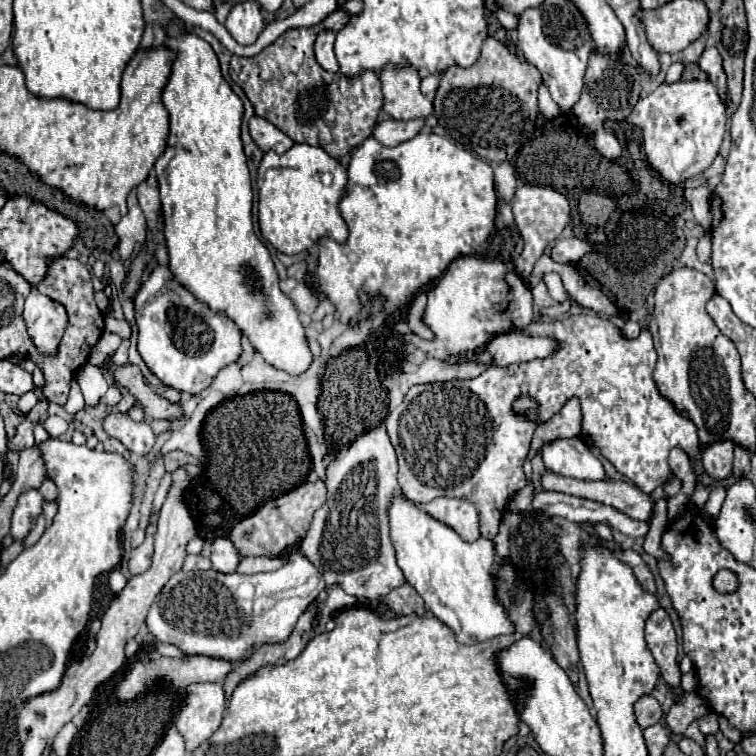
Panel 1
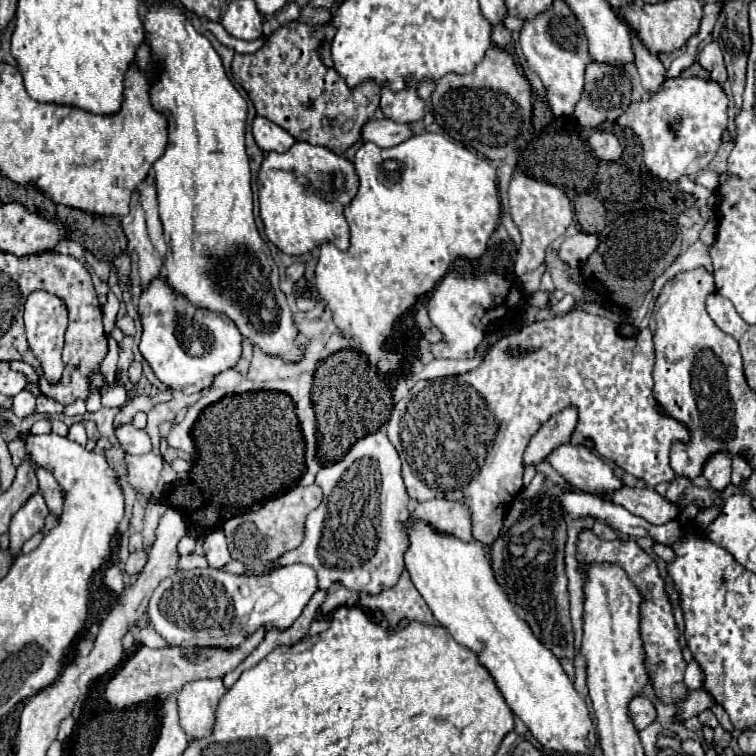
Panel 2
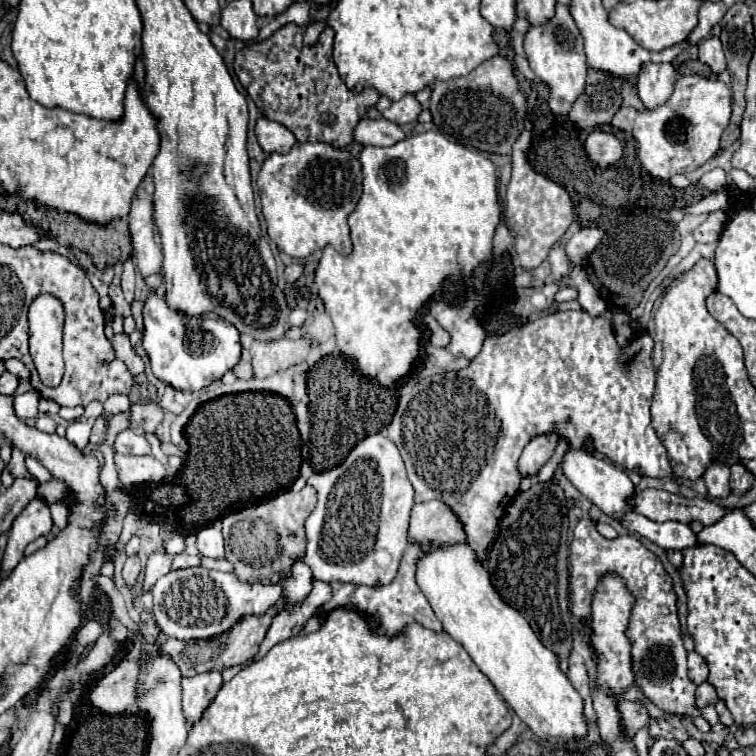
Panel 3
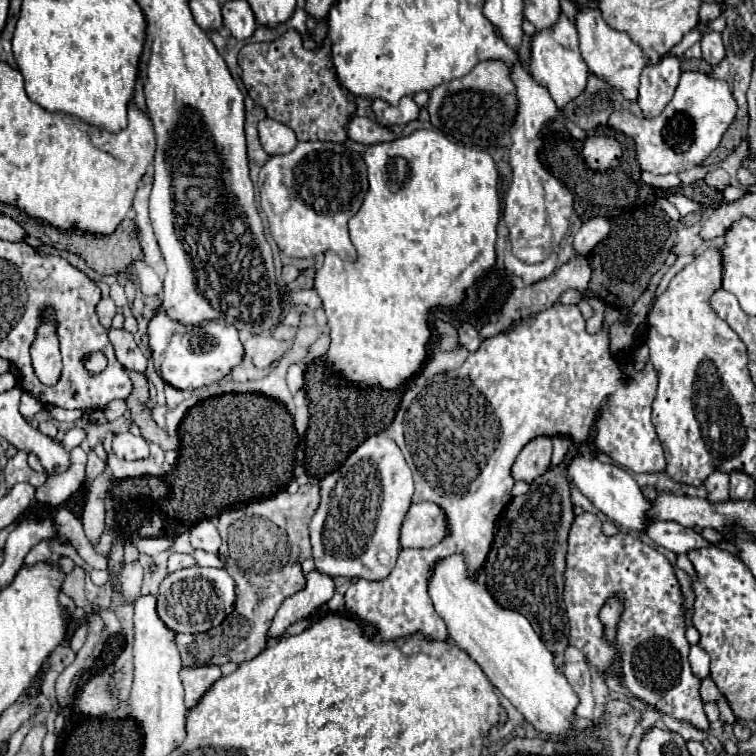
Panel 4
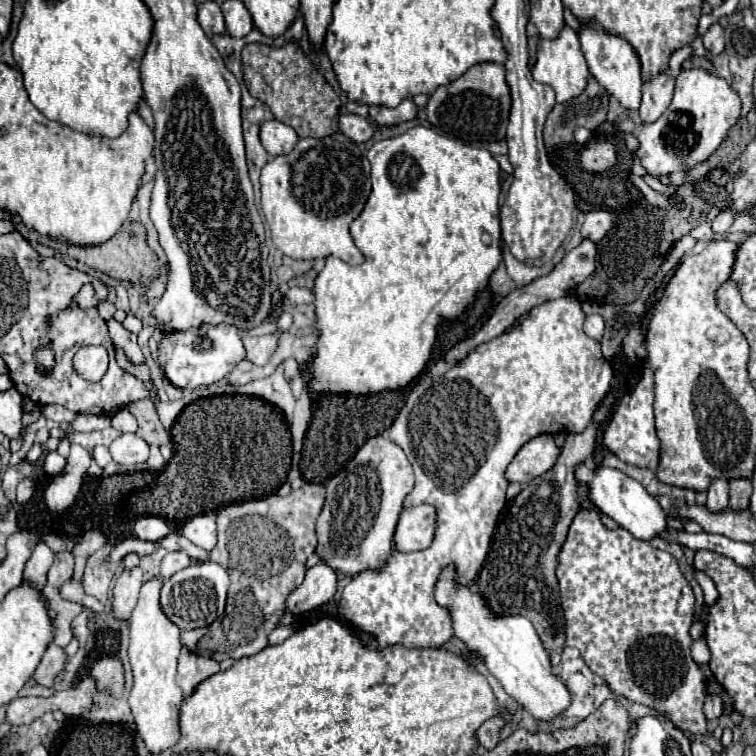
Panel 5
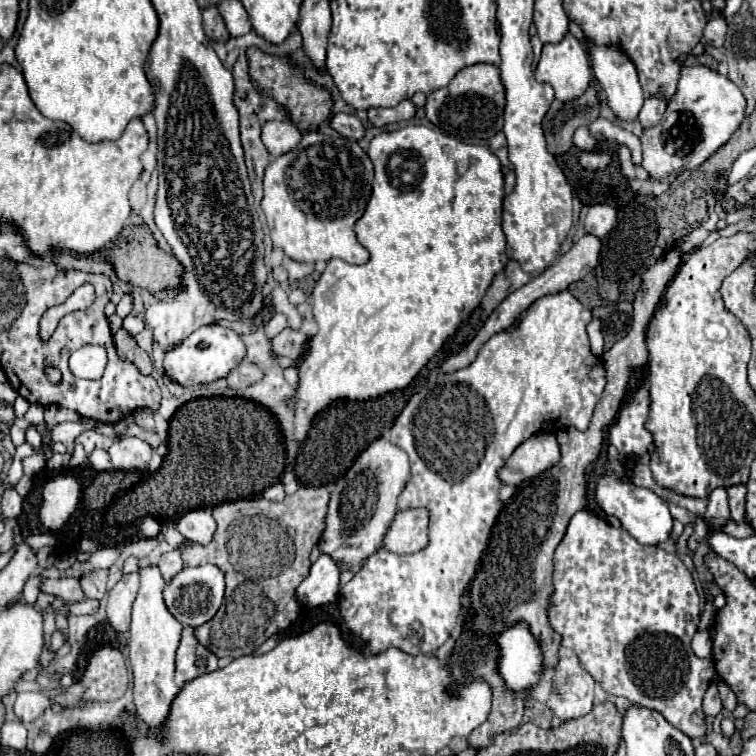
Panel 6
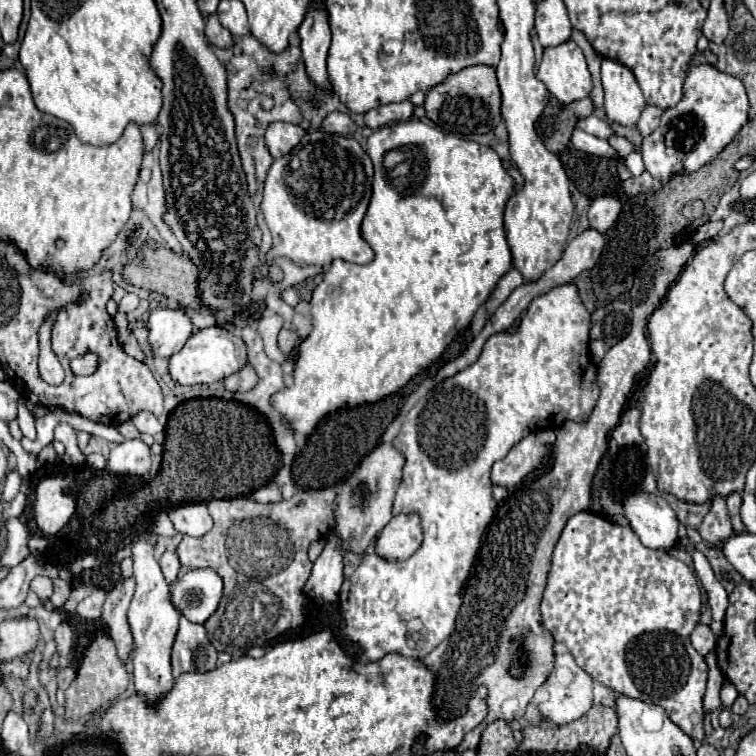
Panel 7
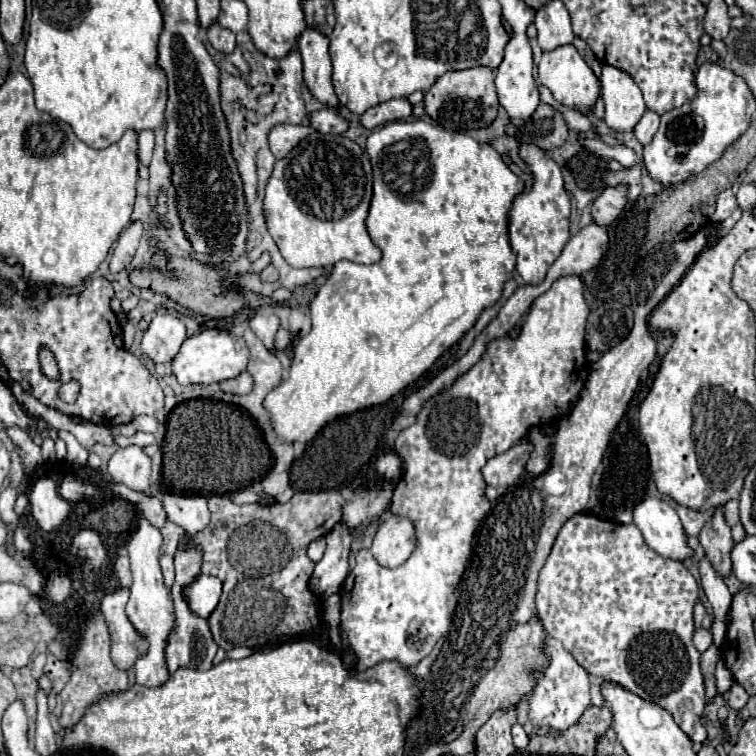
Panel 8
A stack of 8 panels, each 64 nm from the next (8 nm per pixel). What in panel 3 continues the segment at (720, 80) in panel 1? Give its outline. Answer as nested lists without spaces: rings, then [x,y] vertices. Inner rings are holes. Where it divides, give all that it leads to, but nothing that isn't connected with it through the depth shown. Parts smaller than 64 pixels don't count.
[[[716,36],[706,38],[698,46],[700,46],[700,54],[698,54],[700,62],[708,64],[714,74],[718,74],[718,72],[722,72],[726,68],[726,60],[724,60],[724,50],[722,50],[720,38],[716,38]]]

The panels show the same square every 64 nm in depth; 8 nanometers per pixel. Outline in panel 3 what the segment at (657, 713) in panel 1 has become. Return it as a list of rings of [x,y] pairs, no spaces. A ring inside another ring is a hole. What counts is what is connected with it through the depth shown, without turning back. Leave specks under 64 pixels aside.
[[[620,700],[618,702],[618,712],[620,712],[620,722],[624,724],[624,734],[630,736],[630,738],[640,728],[644,728],[646,722],[648,722],[648,710],[642,704],[638,704],[638,702]]]

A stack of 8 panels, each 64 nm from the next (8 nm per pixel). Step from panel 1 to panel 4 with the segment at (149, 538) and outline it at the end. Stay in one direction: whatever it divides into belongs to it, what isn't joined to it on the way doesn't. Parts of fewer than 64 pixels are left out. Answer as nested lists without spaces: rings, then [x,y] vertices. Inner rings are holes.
[[[138,562],[124,564],[120,572],[120,596],[128,604],[134,604],[136,598],[140,596],[140,586],[142,586],[142,566]]]

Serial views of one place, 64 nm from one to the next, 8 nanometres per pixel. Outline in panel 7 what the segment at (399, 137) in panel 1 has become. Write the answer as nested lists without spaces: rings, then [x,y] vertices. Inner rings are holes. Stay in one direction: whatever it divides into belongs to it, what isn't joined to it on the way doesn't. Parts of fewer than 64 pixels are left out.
[[[330,112],[324,120],[322,120],[322,128],[330,134],[342,134],[342,136],[350,136],[356,130],[356,124],[350,116],[340,114],[340,112]]]

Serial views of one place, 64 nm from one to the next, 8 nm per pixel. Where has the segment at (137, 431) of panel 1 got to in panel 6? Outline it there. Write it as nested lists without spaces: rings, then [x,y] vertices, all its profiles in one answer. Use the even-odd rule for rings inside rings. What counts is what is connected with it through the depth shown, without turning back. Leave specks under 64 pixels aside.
[[[120,438],[110,446],[108,454],[116,470],[146,472],[152,458],[152,448],[140,438]]]

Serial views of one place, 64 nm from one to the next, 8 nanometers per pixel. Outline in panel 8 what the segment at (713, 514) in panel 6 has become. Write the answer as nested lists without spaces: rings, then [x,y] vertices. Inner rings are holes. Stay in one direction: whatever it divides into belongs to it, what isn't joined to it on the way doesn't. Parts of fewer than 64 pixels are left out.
[[[718,508],[714,518],[702,528],[700,532],[700,544],[704,548],[704,554],[708,562],[712,564],[716,576],[728,578],[732,574],[732,560],[730,560],[730,550],[734,546],[730,528],[722,516],[722,510]]]

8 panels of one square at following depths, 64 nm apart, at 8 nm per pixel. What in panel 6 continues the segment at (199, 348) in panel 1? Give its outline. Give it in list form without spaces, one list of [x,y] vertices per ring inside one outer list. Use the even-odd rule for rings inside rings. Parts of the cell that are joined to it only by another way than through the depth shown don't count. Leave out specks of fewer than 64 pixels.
[[[218,324],[202,326],[202,330],[192,332],[178,348],[166,352],[164,368],[172,382],[182,386],[194,386],[194,384],[208,384],[218,378],[226,378],[246,356],[246,348],[242,338],[230,330],[222,328]]]

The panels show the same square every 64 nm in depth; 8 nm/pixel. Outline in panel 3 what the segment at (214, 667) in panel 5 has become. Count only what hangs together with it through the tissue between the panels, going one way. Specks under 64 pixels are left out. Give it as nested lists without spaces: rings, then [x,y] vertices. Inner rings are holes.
[[[218,670],[194,674],[194,676],[182,676],[182,706],[188,726],[202,716],[206,710],[206,704],[214,698],[214,692],[222,686],[222,676]]]

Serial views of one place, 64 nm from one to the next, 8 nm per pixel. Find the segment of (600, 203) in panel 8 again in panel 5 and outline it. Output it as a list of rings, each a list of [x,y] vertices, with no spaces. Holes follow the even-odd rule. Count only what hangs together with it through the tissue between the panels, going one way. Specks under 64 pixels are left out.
[[[592,210],[586,214],[586,220],[582,224],[582,238],[588,240],[602,240],[606,232],[612,228],[612,214],[608,210]]]

